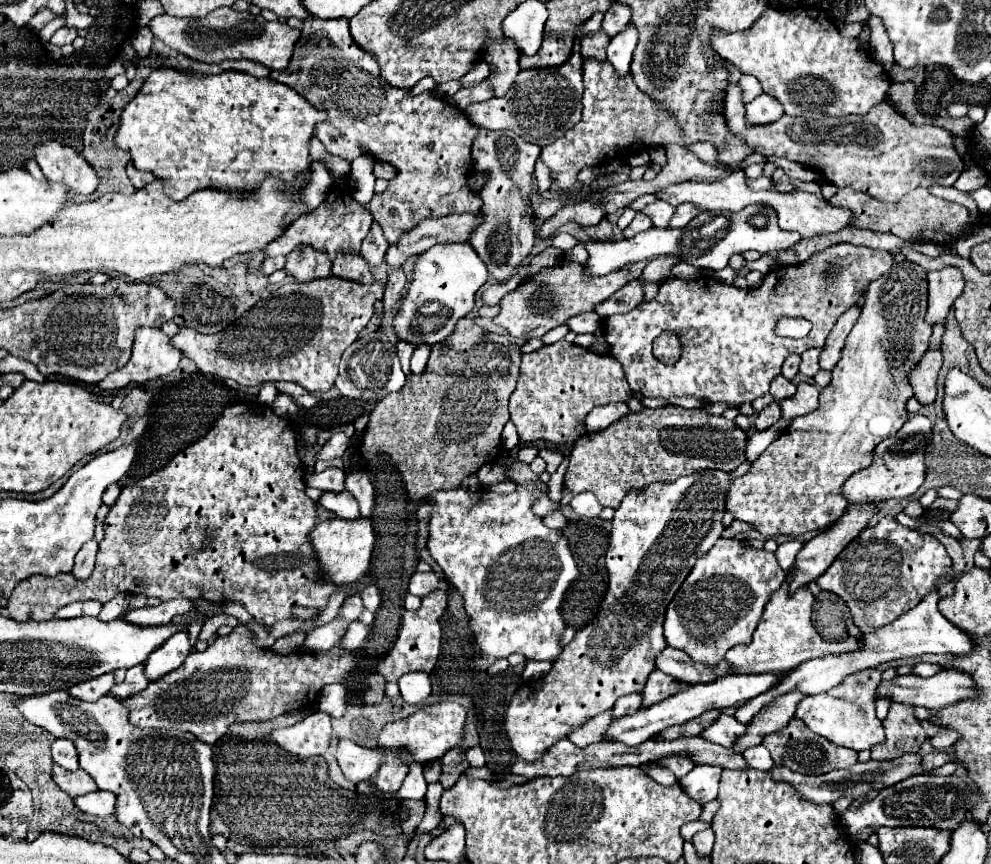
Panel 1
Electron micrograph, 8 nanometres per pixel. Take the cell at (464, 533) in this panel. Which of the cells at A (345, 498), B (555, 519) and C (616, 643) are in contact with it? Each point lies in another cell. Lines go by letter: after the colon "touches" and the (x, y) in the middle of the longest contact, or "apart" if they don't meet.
A: apart
B: touches (550, 527)
C: touches (575, 577)

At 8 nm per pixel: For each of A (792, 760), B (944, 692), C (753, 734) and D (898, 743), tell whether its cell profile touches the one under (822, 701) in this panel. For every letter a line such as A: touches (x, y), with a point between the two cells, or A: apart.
A: touches (823, 736)
B: touches (876, 689)
C: touches (798, 704)
D: touches (884, 736)

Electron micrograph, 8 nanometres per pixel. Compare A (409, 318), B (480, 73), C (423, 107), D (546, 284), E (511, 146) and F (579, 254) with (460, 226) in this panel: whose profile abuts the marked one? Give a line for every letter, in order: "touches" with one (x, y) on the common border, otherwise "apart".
A: touches (442, 242)
B: apart
C: touches (430, 218)
D: apart
E: touches (477, 227)
F: apart

